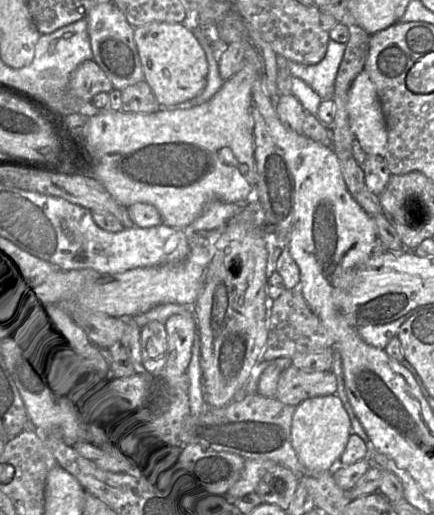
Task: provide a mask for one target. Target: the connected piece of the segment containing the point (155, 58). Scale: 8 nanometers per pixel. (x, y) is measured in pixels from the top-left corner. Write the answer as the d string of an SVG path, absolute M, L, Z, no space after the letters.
M151 22L135 28L133 35L144 78L162 108L172 108L199 95L206 86L208 62L205 51L193 31L183 23Z

